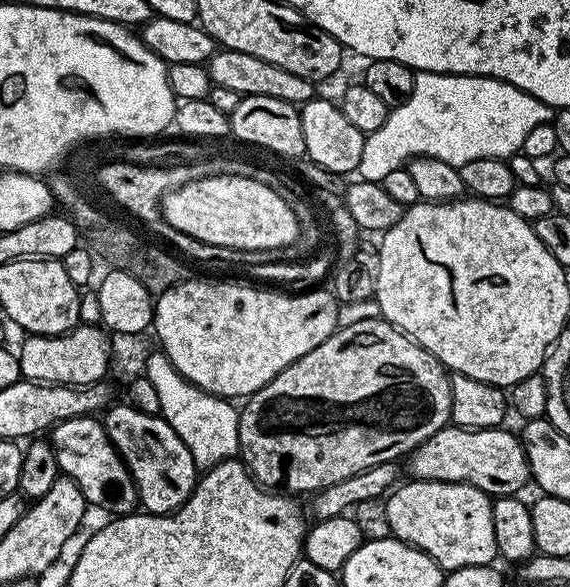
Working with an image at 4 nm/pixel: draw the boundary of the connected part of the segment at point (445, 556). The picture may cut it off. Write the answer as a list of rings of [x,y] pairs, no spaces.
[[[410,479],[407,482],[407,485],[399,484],[385,498],[390,531],[399,541],[424,551],[443,571],[473,565],[488,565],[498,557],[496,535],[492,531],[492,501],[484,491],[471,485],[457,485],[451,481]]]

